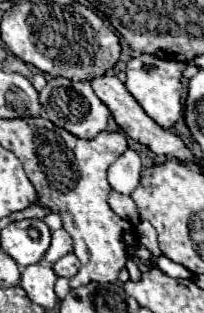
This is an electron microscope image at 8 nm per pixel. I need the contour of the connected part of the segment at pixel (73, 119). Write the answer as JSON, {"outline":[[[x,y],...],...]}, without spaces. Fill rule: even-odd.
{"outline":[[[51,77],[47,85],[39,91],[39,97],[47,113],[47,119],[57,123],[59,127],[65,127],[67,131],[73,131],[73,135],[77,137],[93,139],[93,135],[107,129],[109,107],[95,95],[89,81],[71,81],[65,77]]]}

